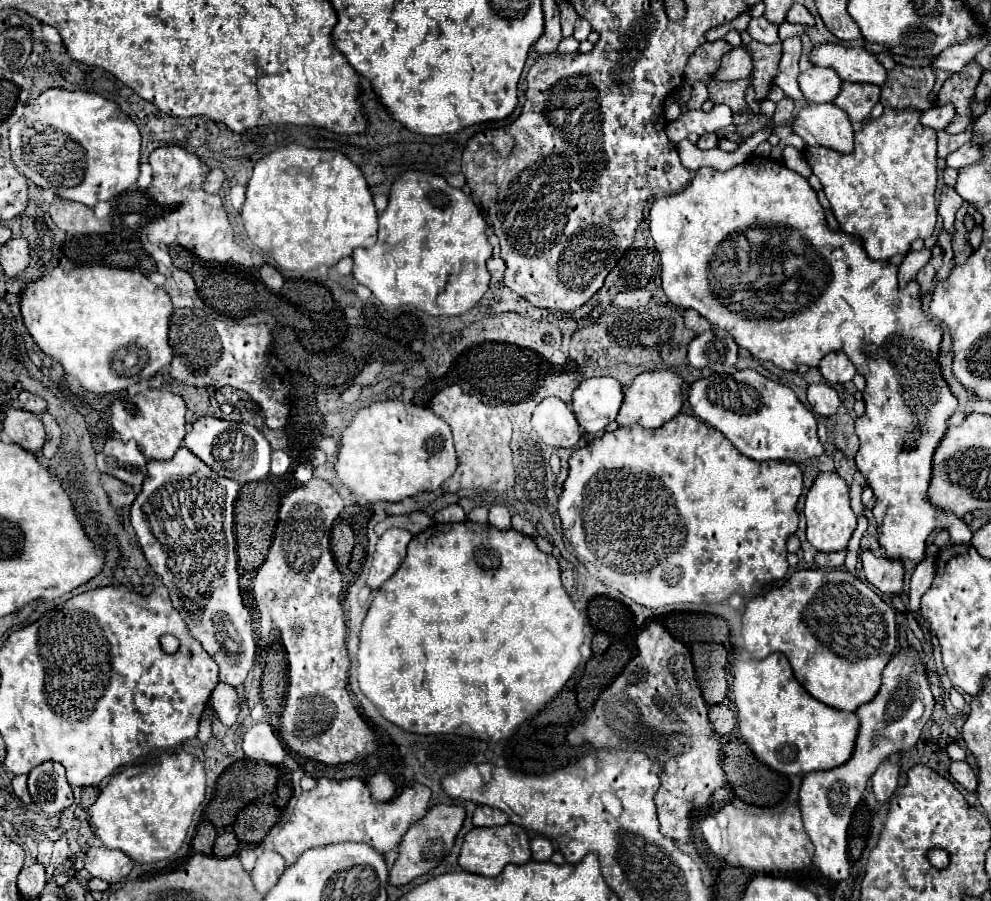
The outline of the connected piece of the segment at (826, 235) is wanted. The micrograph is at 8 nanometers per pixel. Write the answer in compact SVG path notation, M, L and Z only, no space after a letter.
M752 156L754 160L746 160L744 164L728 170L728 172L718 172L714 168L700 168L692 182L678 194L658 198L652 208L650 208L650 232L654 238L654 246L660 254L660 264L662 264L662 290L668 296L668 300L678 306L678 308L694 308L700 316L704 316L710 324L728 330L736 344L744 350L748 350L756 360L768 360L776 364L782 370L796 370L800 364L806 366L818 366L820 360L832 352L832 350L842 350L852 364L856 366L858 374L866 378L866 388L862 392L866 412L862 418L854 420L854 430L860 438L860 450L856 454L856 466L858 470L868 478L870 488L874 490L876 504L874 504L874 516L880 526L880 546L886 548L886 556L892 560L914 560L920 562L924 560L926 552L926 540L934 530L948 530L952 544L968 544L972 538L972 532L968 530L964 520L958 520L956 514L950 514L946 510L940 510L930 504L928 498L928 484L932 478L932 458L934 452L944 438L948 430L948 418L954 414L958 408L958 398L950 392L948 382L942 376L940 368L940 342L942 342L942 328L930 322L922 310L922 292L920 284L916 280L908 282L904 288L898 286L898 266L890 264L888 260L870 260L866 250L862 248L862 242L856 236L848 236L844 232L832 232L826 224L824 218L824 208L820 206L816 192L810 188L808 180L796 174L794 170L786 168L784 164L772 160L772 158L760 158Z

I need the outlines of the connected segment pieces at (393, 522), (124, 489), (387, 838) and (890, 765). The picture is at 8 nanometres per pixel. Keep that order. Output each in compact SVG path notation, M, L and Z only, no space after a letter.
M412 512L406 516L388 516L386 520L382 520L374 526L374 532L378 536L382 536L384 530L388 530L388 528L404 528L412 534L418 534L418 532L426 530L430 524L432 524L432 518L426 512Z
M102 476L100 480L102 480L102 486L108 492L114 508L130 506L136 500L136 492L134 492L132 486L124 484L124 482L120 482L120 480L112 478L112 476Z
M322 778L318 780L318 786L314 790L302 792L290 817L280 817L280 821L271 828L262 842L255 846L257 862L258 856L264 850L274 850L286 860L287 868L298 860L298 856L304 850L336 842L364 842L380 850L380 854L386 854L388 850L394 850L400 844L410 824L424 818L430 804L430 796L432 792L428 786L414 782L412 786L404 788L394 800L376 802L370 796L368 786L360 778L348 780Z
M886 758L878 770L872 776L872 792L876 794L878 804L884 804L890 800L898 786L898 776L900 776L900 764L892 758Z

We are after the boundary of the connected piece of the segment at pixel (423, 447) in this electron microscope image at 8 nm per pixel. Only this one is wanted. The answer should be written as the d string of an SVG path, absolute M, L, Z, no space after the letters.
M400 400L374 402L356 412L342 432L336 474L346 488L368 502L400 502L418 492L434 492L456 472L458 460L450 426L428 406Z

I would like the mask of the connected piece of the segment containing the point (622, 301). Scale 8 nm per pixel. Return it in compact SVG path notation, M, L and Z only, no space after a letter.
M632 290L632 292L622 292L614 298L614 304L620 306L620 308L640 308L640 306L646 306L650 302L652 294L648 290Z

